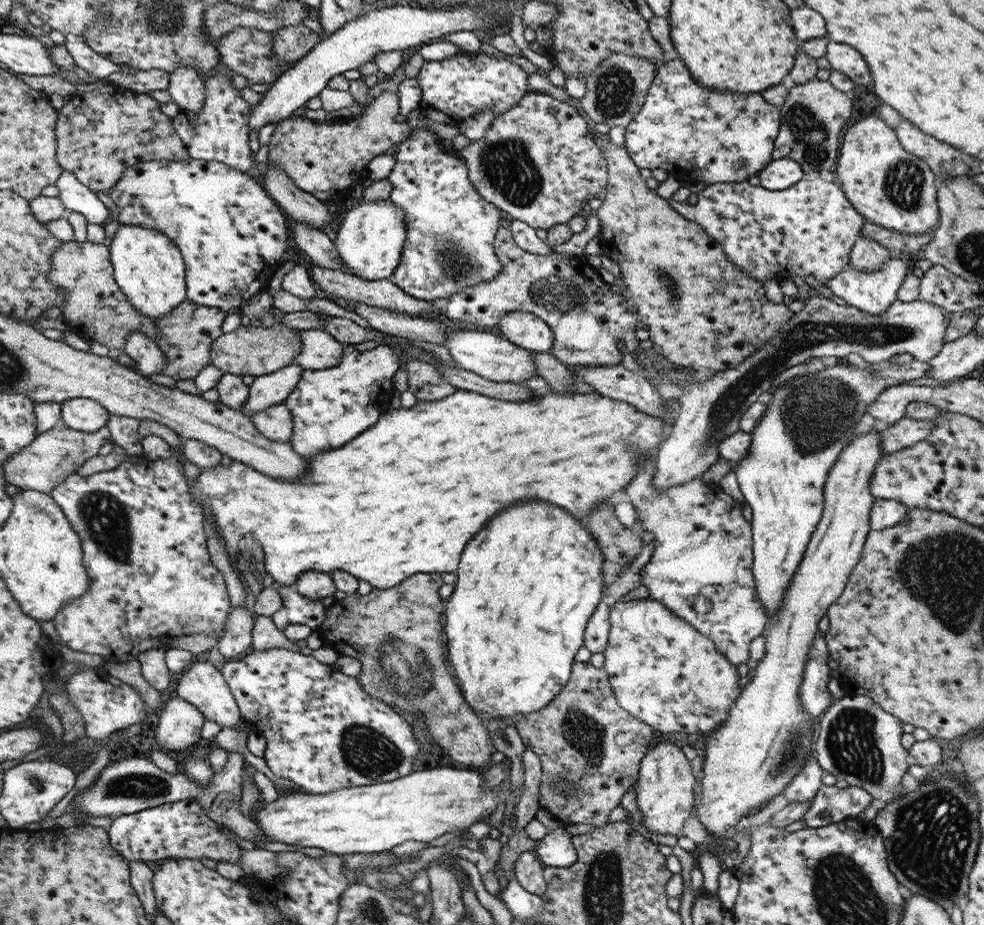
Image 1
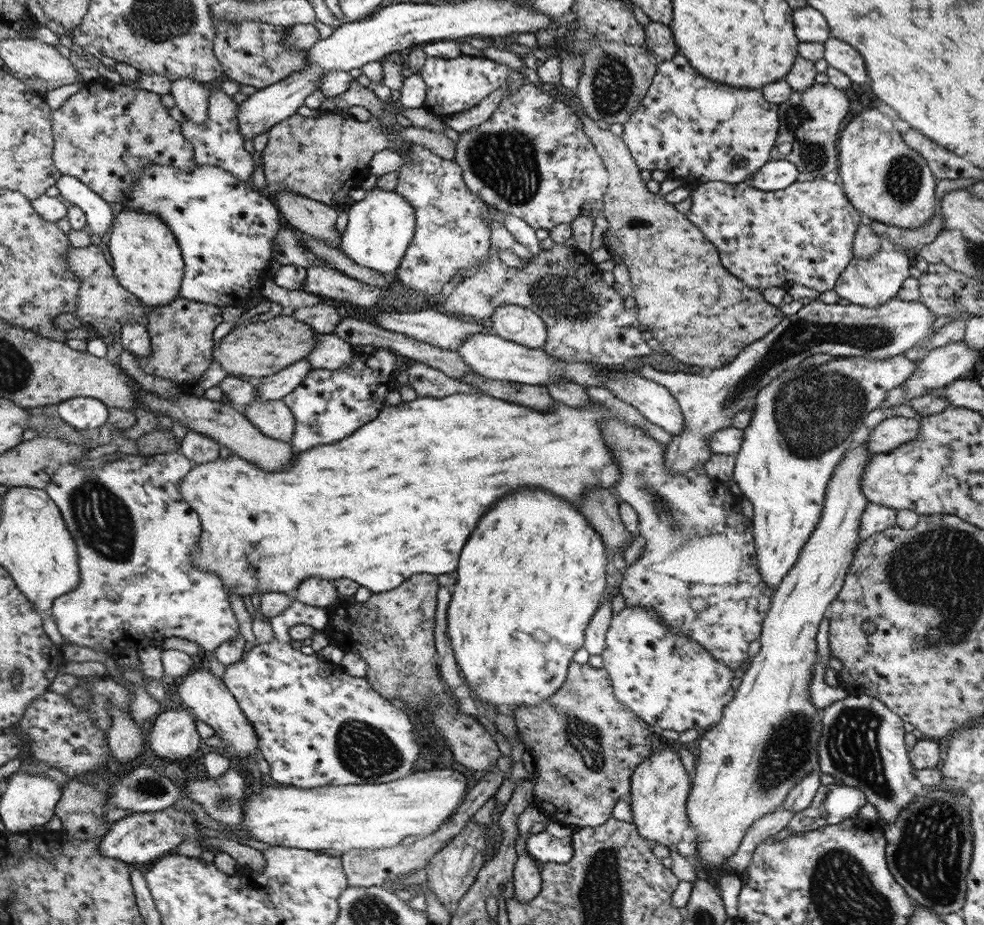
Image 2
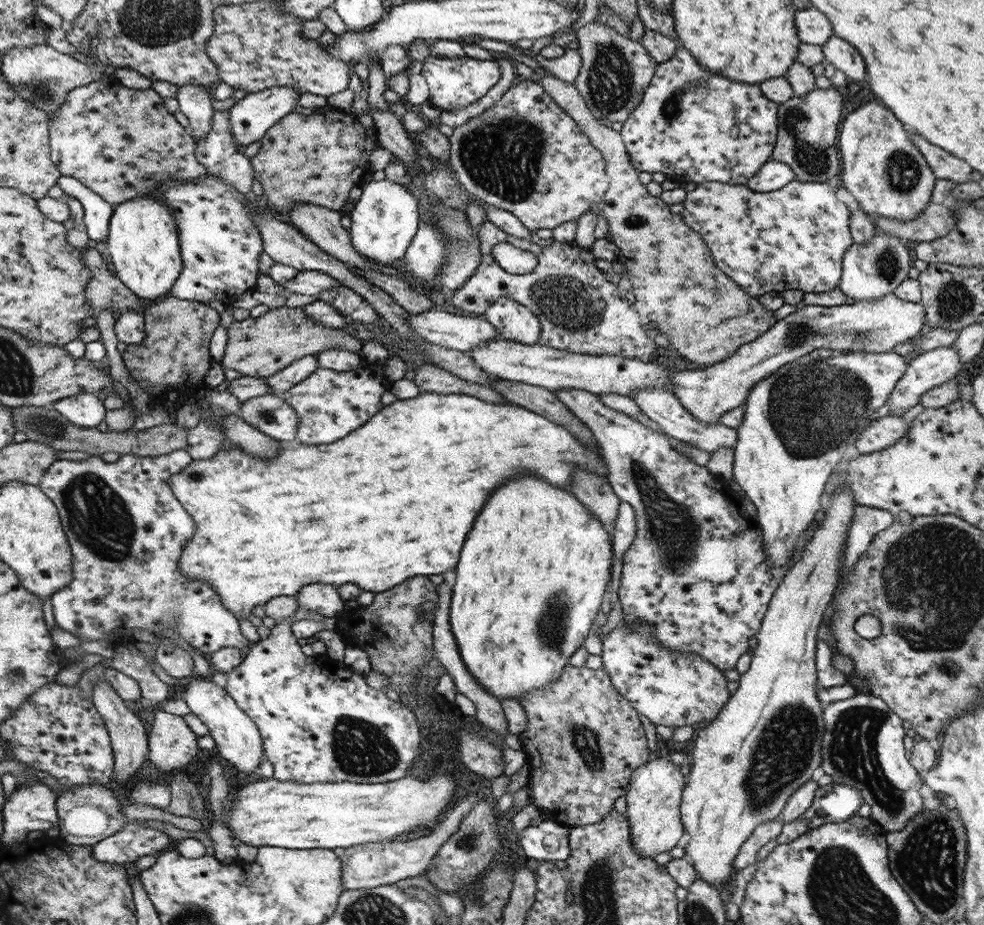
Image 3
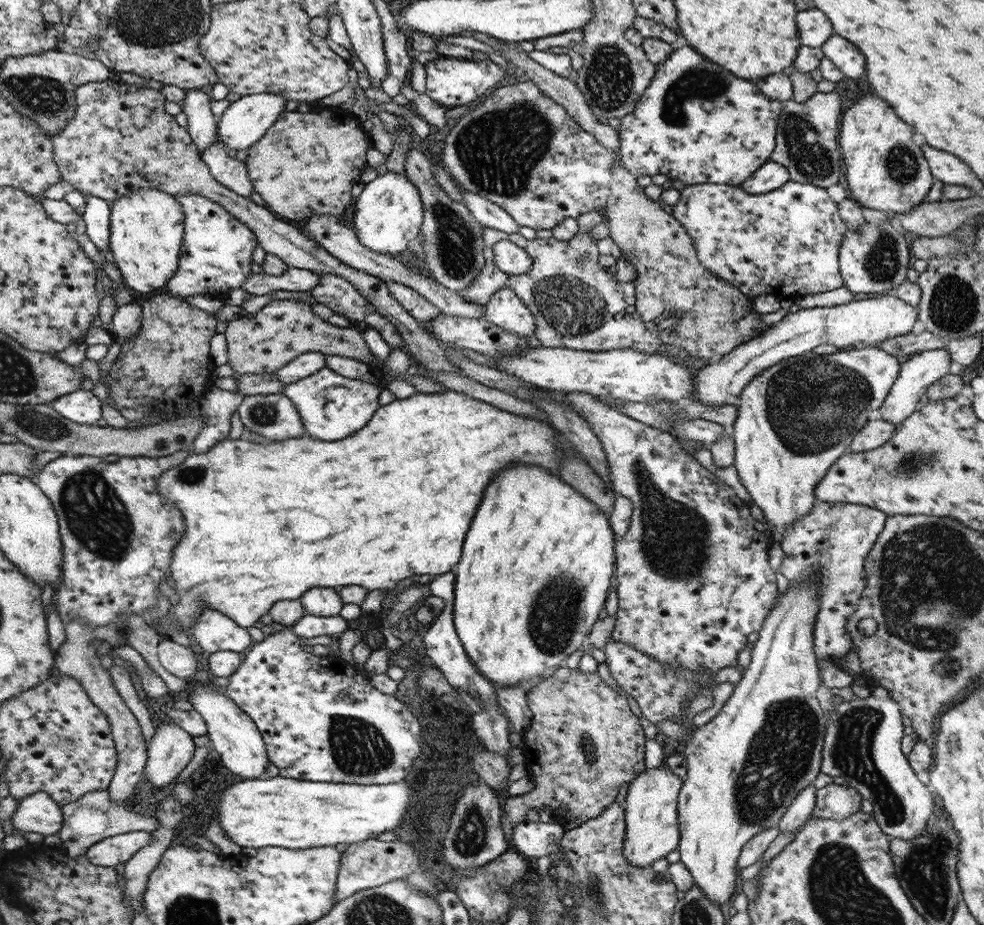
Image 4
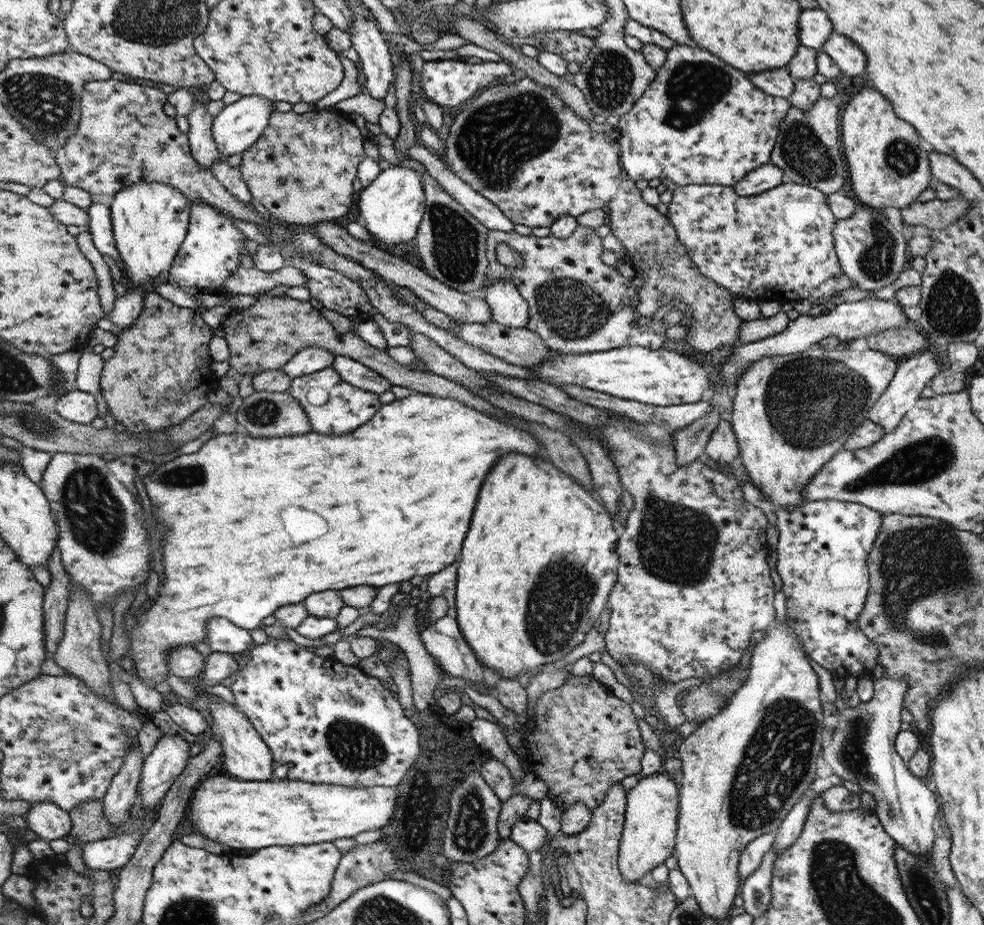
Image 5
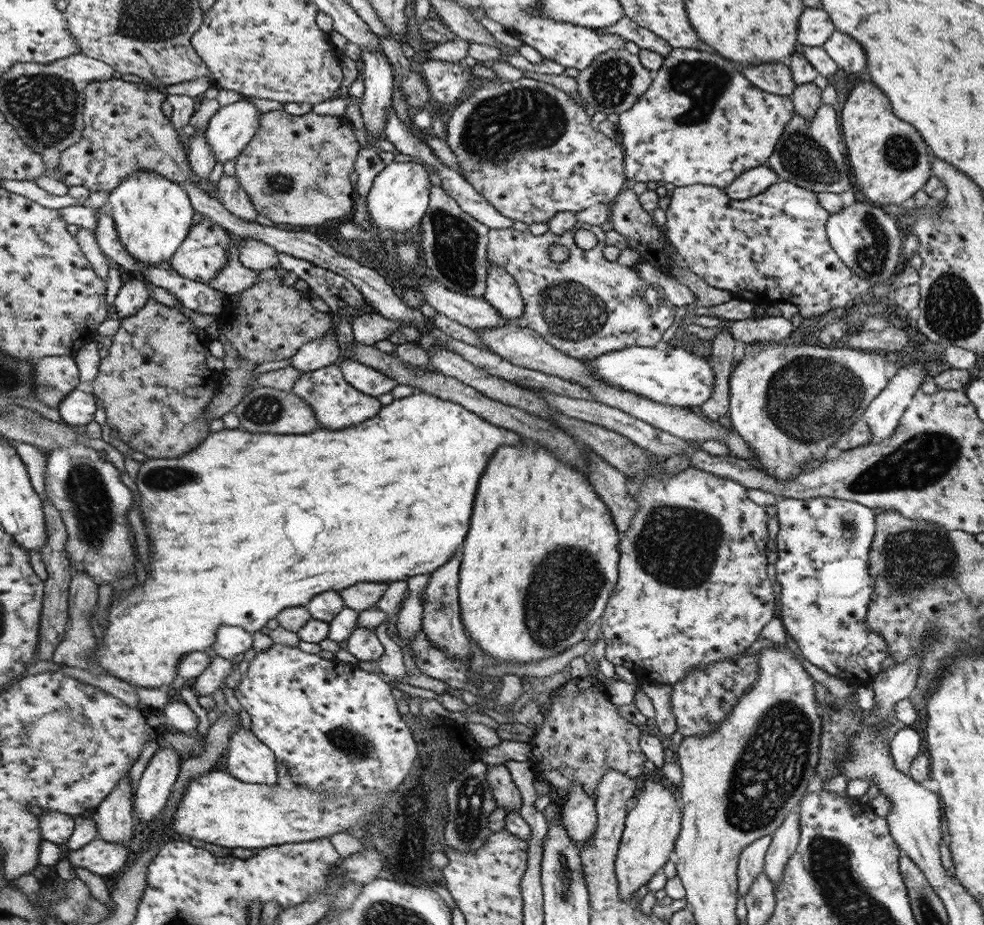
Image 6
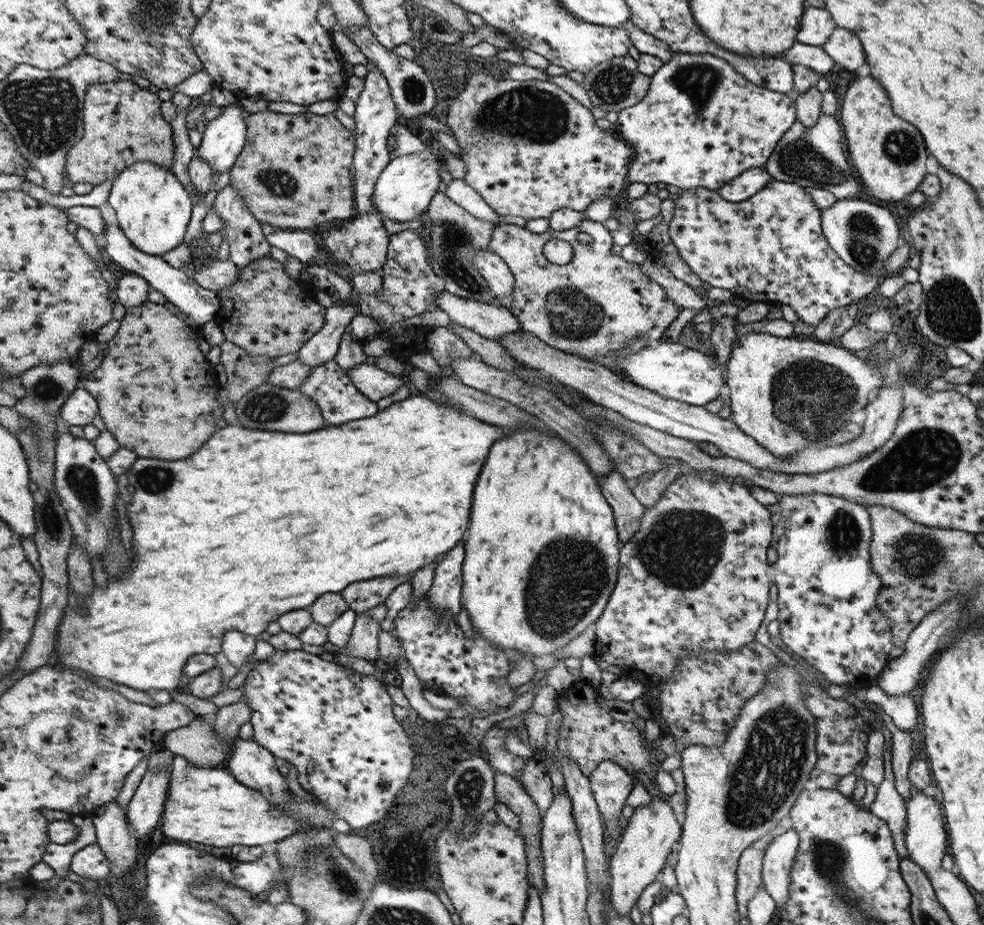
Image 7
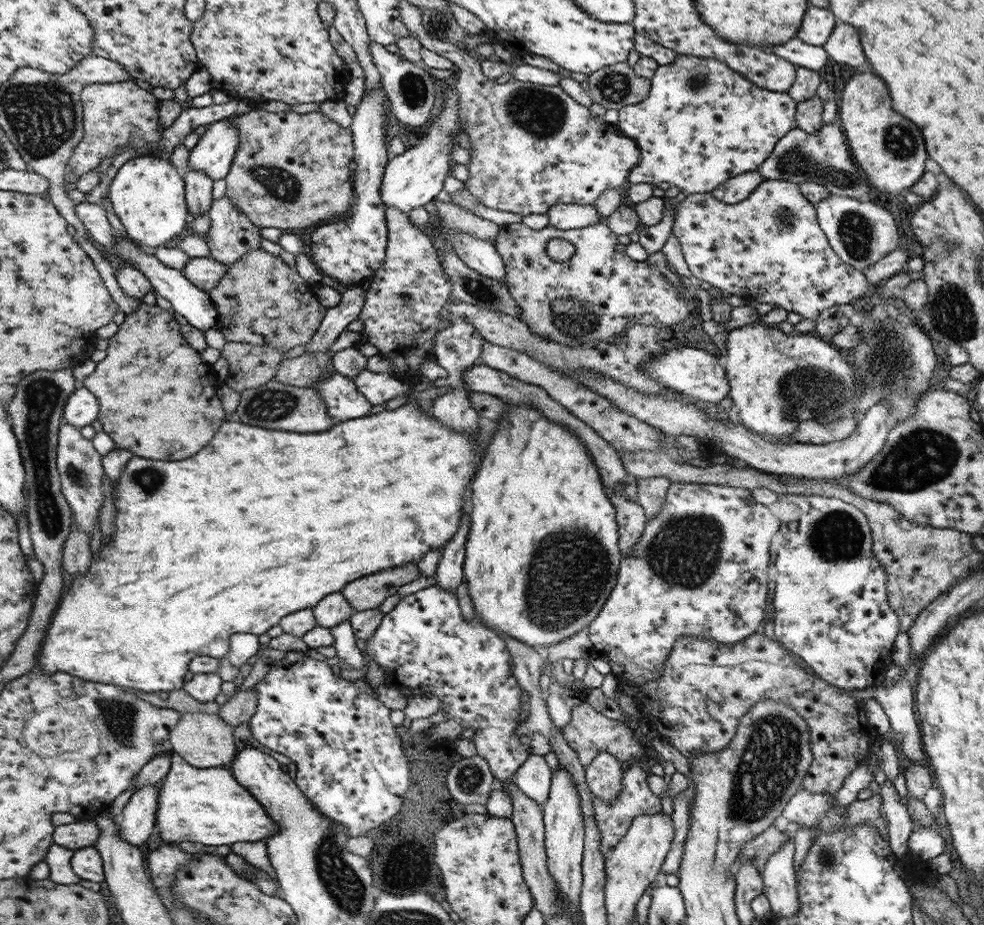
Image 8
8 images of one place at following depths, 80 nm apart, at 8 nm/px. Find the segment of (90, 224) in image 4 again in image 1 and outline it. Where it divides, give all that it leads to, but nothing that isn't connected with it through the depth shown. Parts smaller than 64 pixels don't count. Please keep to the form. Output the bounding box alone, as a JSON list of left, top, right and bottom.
[55,171,108,226]

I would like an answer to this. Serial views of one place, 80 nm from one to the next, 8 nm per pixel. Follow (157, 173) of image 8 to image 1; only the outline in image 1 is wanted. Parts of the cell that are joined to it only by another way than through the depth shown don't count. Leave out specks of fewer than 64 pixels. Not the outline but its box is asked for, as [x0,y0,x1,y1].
[110,224,188,320]

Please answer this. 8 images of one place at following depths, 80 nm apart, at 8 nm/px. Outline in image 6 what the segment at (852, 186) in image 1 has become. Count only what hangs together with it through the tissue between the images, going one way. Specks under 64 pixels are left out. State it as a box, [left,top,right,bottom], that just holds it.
[840,81,932,207]

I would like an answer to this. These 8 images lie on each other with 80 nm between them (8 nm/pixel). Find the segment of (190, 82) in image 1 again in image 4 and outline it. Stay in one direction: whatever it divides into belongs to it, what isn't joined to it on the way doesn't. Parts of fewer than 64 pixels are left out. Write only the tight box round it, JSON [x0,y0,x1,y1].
[182,89,217,155]

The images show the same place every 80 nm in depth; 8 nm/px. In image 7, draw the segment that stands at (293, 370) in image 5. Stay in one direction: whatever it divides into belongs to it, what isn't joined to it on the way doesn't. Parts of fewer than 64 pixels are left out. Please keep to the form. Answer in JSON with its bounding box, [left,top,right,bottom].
[297,300,358,369]

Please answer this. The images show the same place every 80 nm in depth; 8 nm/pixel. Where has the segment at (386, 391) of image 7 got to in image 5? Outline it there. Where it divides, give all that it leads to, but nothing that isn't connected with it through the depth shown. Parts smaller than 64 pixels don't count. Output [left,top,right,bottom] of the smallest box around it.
[331,355,393,394]

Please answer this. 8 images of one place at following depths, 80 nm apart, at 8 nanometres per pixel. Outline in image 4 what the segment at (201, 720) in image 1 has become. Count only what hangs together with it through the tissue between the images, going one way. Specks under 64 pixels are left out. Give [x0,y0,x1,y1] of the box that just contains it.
[145,714,196,790]

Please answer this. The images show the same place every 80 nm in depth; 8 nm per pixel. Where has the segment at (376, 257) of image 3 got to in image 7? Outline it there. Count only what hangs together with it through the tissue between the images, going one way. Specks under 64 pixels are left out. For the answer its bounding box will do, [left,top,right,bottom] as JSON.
[374,144,443,222]

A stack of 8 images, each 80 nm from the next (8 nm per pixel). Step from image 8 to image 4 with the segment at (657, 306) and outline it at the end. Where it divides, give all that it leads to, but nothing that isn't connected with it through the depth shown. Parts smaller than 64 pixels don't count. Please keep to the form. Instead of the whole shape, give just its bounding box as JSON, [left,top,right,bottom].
[459,226,660,354]

